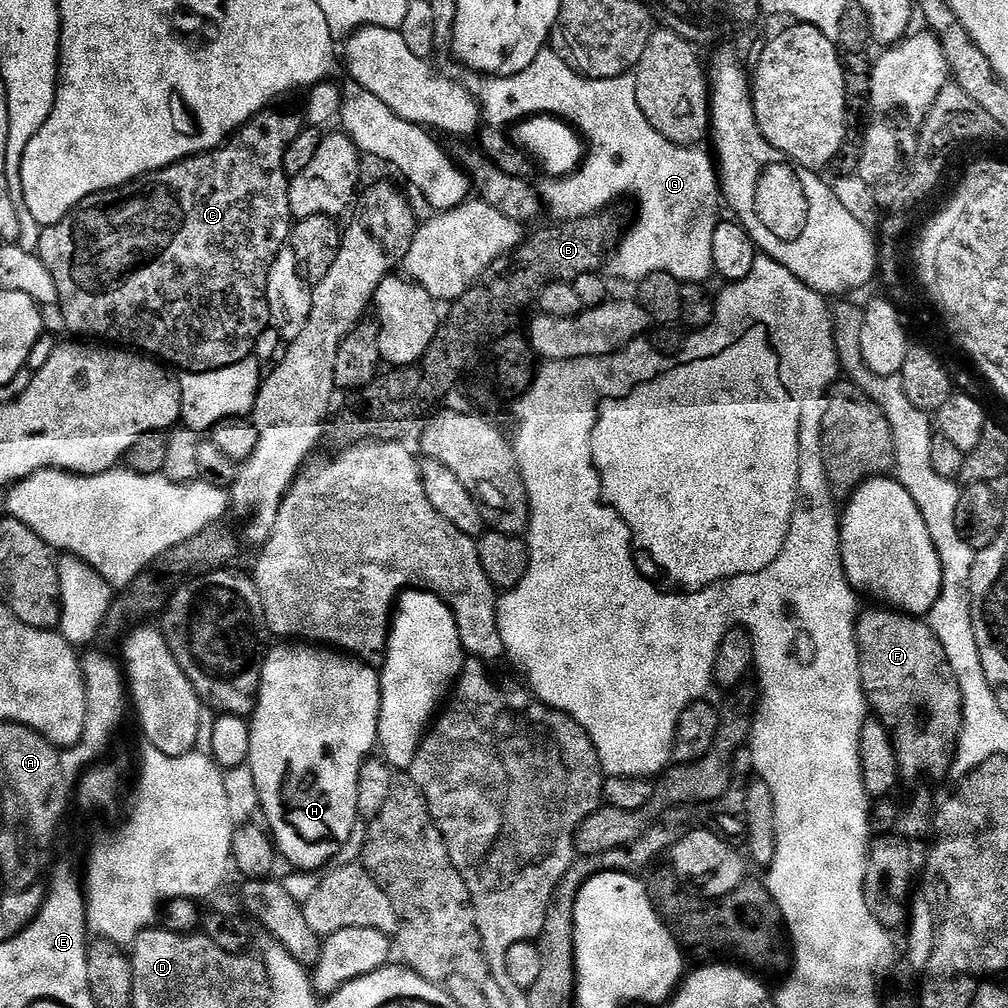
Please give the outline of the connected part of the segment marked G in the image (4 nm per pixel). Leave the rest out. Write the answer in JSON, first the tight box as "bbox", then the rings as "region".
{"bbox":[466,50,722,285],"region":[[[545,50],[538,54],[538,58],[534,58],[534,62],[530,62],[530,66],[526,66],[526,70],[522,70],[513,76],[490,76],[487,74],[476,74],[471,77],[472,81],[467,81],[466,87],[469,92],[476,98],[476,103],[480,106],[480,114],[483,123],[490,128],[507,129],[509,126],[515,125],[519,121],[527,120],[532,116],[555,116],[559,120],[563,120],[568,125],[577,130],[580,136],[586,141],[586,155],[583,163],[574,173],[559,178],[549,179],[544,185],[539,185],[538,192],[542,197],[543,203],[546,205],[546,212],[549,212],[556,222],[565,220],[577,220],[578,218],[586,218],[594,215],[595,212],[603,212],[609,207],[611,200],[616,200],[619,196],[633,196],[636,204],[640,209],[636,212],[636,221],[632,224],[632,229],[623,233],[622,239],[617,243],[614,251],[610,256],[610,268],[612,264],[612,272],[620,280],[633,280],[639,282],[648,277],[652,272],[668,272],[674,278],[678,278],[682,282],[690,284],[703,285],[704,280],[708,280],[714,276],[715,262],[714,251],[711,249],[714,241],[714,232],[718,223],[716,215],[720,212],[720,204],[722,208],[720,182],[718,179],[718,168],[714,163],[713,157],[708,156],[703,151],[703,147],[683,148],[674,142],[670,142],[666,138],[662,138],[662,134],[658,134],[658,130],[654,130],[654,126],[650,126],[650,122],[646,122],[646,114],[642,114],[642,110],[638,106],[638,98],[636,97],[636,78],[635,75],[625,74],[615,76],[609,80],[590,80],[586,76],[579,76],[570,66],[566,66],[566,62],[562,62],[562,58],[558,58],[558,54],[551,50]]]}

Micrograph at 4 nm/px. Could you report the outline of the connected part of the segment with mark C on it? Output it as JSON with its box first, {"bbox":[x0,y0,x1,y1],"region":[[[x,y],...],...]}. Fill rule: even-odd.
{"bbox":[38,110,306,373],"region":[[[265,110],[257,116],[250,117],[241,128],[229,135],[225,143],[219,148],[213,148],[211,152],[187,156],[177,164],[149,172],[147,176],[123,184],[121,188],[111,188],[108,192],[95,192],[81,204],[76,205],[72,211],[67,212],[58,223],[41,231],[44,233],[40,236],[38,255],[46,270],[50,270],[50,275],[54,277],[54,286],[58,286],[62,318],[66,318],[67,331],[76,335],[73,337],[123,346],[149,358],[159,357],[165,365],[173,369],[180,368],[181,373],[213,372],[219,368],[234,366],[255,353],[258,334],[262,334],[270,327],[268,309],[270,266],[274,266],[274,258],[278,258],[278,254],[285,251],[294,227],[294,217],[288,197],[290,178],[284,169],[286,150],[290,142],[294,142],[294,138],[298,138],[298,134],[306,126],[303,115],[295,116],[292,112],[272,111]]]}

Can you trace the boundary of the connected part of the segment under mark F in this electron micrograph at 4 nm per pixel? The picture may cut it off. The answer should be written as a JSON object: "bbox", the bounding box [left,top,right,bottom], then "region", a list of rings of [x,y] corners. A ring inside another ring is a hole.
{"bbox":[856,609,963,779],"region":[[[881,609],[857,615],[856,644],[864,697],[875,717],[886,726],[905,779],[926,774],[932,778],[946,776],[963,720],[957,676],[923,619]]]}

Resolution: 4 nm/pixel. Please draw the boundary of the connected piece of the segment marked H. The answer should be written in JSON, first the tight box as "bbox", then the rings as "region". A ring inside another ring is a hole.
{"bbox":[248,642,380,870],"region":[[[280,642],[277,648],[269,647],[260,671],[260,693],[256,699],[256,711],[250,717],[250,754],[248,768],[254,774],[258,786],[258,798],[262,816],[268,819],[267,831],[270,833],[281,857],[284,856],[296,870],[320,870],[331,865],[350,838],[358,817],[358,774],[364,761],[373,755],[378,744],[378,722],[380,721],[380,672],[371,664],[345,655],[327,646],[317,646],[311,642]]]}

